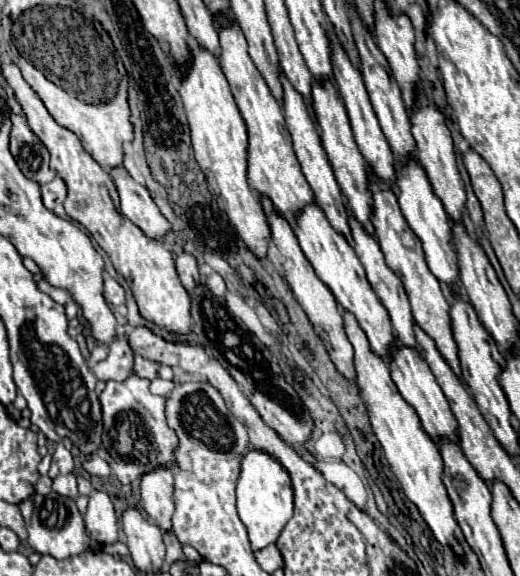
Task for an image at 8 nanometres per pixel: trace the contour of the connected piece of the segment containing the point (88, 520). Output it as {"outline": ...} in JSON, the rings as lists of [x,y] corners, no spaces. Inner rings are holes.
{"outline":[[[93,491],[89,495],[89,505],[87,505],[87,513],[83,515],[85,519],[85,527],[87,527],[87,535],[101,543],[117,543],[119,539],[119,525],[117,525],[117,517],[113,511],[113,503],[109,499],[107,493],[103,491]]]}

